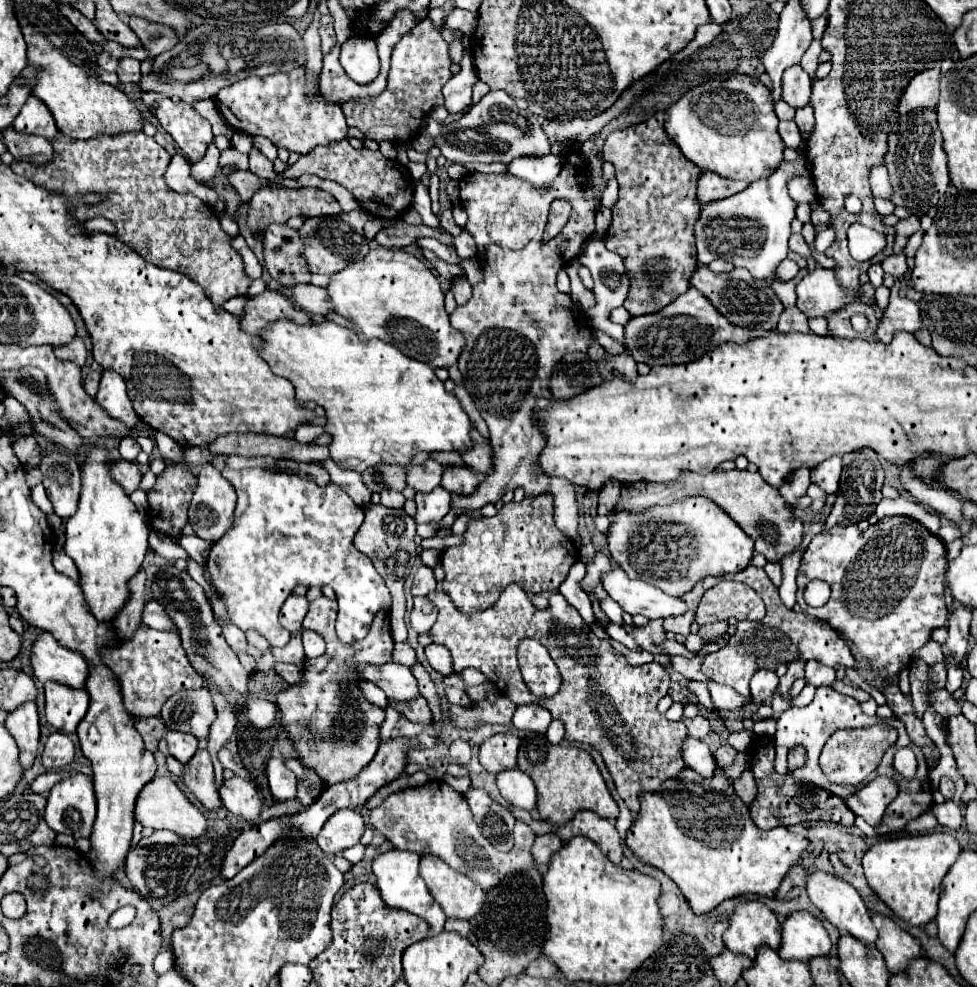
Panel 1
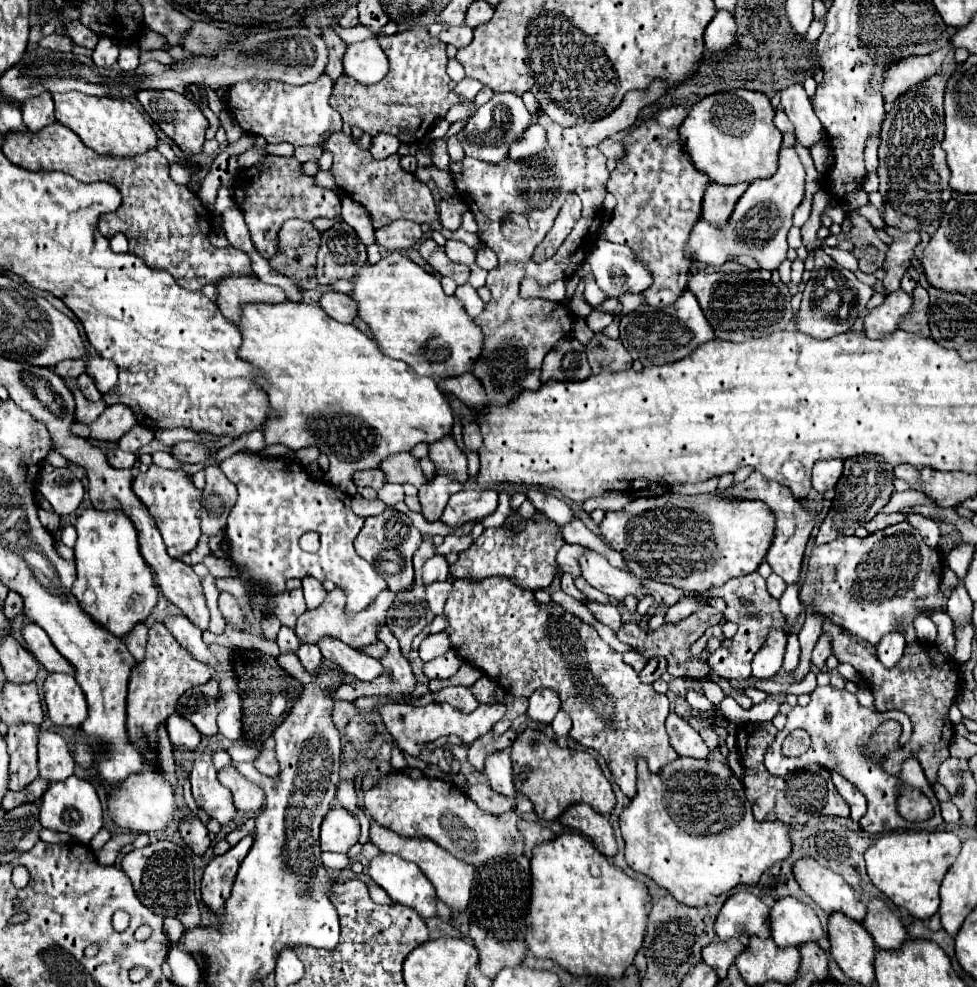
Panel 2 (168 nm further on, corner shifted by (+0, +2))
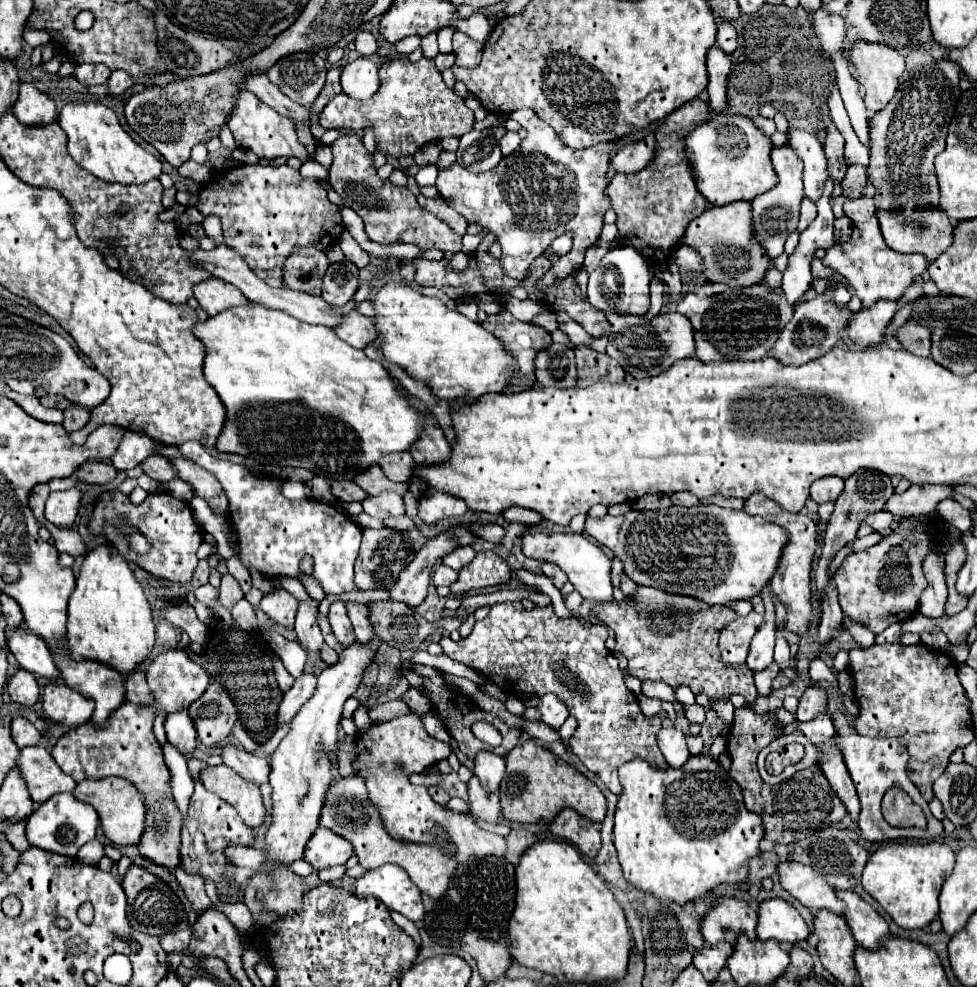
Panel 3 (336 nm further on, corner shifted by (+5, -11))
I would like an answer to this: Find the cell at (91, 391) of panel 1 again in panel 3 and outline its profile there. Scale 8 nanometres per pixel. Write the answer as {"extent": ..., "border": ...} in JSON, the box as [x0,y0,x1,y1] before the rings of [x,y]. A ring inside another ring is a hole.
{"extent":[63,405,89,433],"border":[[[73,405],[71,409],[67,409],[67,411],[63,411],[63,413],[65,413],[63,429],[65,429],[67,433],[83,429],[83,427],[87,425],[87,421],[89,421],[89,409],[79,407],[79,405]]]}

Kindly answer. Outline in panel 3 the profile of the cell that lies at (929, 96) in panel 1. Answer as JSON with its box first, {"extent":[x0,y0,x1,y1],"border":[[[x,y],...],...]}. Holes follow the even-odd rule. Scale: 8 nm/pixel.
{"extent":[849,41,905,113],"border":[[[855,41],[851,45],[851,59],[849,61],[853,67],[853,77],[857,79],[857,83],[861,87],[861,95],[863,95],[867,111],[873,113],[873,111],[883,109],[891,101],[891,95],[895,95],[895,87],[899,85],[899,75],[905,67],[905,57],[887,45]]]}

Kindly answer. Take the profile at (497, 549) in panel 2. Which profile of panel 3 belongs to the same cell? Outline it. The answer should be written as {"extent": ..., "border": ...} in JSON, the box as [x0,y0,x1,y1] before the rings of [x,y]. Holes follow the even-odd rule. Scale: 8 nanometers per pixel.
{"extent":[451,551,513,593],"border":[[[481,551],[477,557],[459,571],[459,579],[451,585],[451,593],[467,593],[471,589],[493,587],[507,583],[513,571],[505,559],[493,551]]]}

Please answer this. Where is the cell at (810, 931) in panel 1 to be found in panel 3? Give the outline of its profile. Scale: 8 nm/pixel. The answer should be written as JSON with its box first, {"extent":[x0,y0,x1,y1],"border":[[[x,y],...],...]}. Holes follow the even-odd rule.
{"extent":[757,899,809,943],"border":[[[765,899],[759,905],[759,921],[757,921],[757,937],[759,939],[777,939],[781,943],[797,943],[807,939],[809,927],[797,909],[783,899]]]}

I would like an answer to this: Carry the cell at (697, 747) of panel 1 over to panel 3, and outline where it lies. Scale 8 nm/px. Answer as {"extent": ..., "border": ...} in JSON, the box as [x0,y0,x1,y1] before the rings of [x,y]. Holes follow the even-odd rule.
{"extent":[657,727,691,767],"border":[[[663,727],[657,733],[657,745],[671,767],[681,767],[687,761],[687,757],[691,757],[685,745],[685,733],[681,729]]]}

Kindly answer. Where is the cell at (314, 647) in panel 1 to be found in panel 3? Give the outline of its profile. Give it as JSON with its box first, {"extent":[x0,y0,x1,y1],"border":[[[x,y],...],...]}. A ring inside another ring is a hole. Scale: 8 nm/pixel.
{"extent":[277,673,317,725],"border":[[[303,673],[303,677],[295,681],[295,685],[283,695],[283,701],[279,705],[279,711],[277,711],[279,725],[289,723],[299,713],[299,709],[311,699],[315,685],[317,685],[317,679],[311,673]]]}

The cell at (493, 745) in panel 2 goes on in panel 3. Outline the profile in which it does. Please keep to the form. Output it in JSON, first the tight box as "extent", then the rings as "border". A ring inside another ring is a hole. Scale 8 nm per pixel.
{"extent":[403,659,521,759],"border":[[[409,659],[403,661],[403,669],[413,669],[417,675],[423,677],[423,685],[419,687],[419,691],[431,701],[433,711],[435,711],[437,717],[443,721],[447,733],[457,741],[459,749],[461,749],[469,759],[475,759],[477,751],[491,751],[491,753],[497,753],[497,755],[505,757],[513,747],[519,745],[519,737],[521,737],[521,729],[519,729],[519,727],[509,727],[509,725],[503,723],[499,717],[495,717],[495,715],[491,715],[491,713],[479,709],[475,703],[471,703],[469,697],[465,697],[461,691],[453,689],[453,687],[443,679],[443,675],[441,675],[437,669],[427,667],[427,665],[419,665],[419,663],[411,663]],[[475,721],[489,721],[489,723],[493,723],[493,725],[501,731],[501,735],[503,735],[503,743],[501,743],[499,747],[491,747],[491,745],[479,741],[479,739],[473,735],[473,731],[471,731],[471,725],[473,725]]]}

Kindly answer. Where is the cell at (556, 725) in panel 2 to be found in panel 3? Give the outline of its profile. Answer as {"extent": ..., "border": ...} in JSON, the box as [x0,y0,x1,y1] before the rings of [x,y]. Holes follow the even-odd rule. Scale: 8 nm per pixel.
{"extent":[559,715,577,743],"border":[[[569,715],[567,717],[567,721],[561,725],[561,729],[559,729],[559,735],[561,735],[561,739],[563,739],[563,743],[567,743],[569,741],[569,737],[575,733],[575,729],[577,729],[577,719],[573,717],[573,715]]]}

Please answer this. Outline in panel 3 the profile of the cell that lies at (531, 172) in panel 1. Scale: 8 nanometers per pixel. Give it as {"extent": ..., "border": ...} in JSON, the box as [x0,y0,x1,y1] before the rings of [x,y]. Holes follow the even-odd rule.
{"extent":[501,131,521,155],"border":[[[505,131],[505,135],[501,137],[501,153],[503,155],[511,155],[511,151],[515,151],[521,143],[521,137],[519,133],[513,133],[513,131]]]}

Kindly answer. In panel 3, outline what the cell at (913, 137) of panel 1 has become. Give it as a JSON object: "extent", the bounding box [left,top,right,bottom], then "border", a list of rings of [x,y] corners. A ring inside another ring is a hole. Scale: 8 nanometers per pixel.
{"extent":[867,49,961,261],"border":[[[915,49],[905,57],[905,71],[901,75],[895,97],[887,103],[885,109],[877,111],[869,119],[869,145],[871,145],[871,163],[867,169],[867,177],[873,187],[879,191],[875,197],[877,219],[885,237],[885,243],[897,253],[921,253],[927,261],[935,261],[941,253],[945,253],[953,243],[953,223],[945,217],[939,207],[939,185],[935,177],[933,159],[945,149],[947,127],[955,113],[957,101],[961,97],[959,89],[961,67],[947,59],[933,59],[929,51]]]}

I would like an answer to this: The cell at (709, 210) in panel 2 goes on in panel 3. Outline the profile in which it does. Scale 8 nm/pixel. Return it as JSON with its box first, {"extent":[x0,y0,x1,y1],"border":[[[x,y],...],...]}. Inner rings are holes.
{"extent":[683,201,771,289],"border":[[[737,201],[723,207],[709,207],[701,217],[693,219],[683,235],[685,243],[699,251],[703,259],[703,279],[707,283],[725,283],[731,289],[743,289],[763,283],[765,273],[771,269],[771,259],[753,235],[751,203]]]}

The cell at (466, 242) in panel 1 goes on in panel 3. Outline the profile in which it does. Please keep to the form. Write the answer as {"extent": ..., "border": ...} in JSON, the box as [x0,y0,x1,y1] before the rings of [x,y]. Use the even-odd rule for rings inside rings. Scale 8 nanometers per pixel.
{"extent":[329,135,461,251],"border":[[[357,135],[349,137],[339,137],[333,145],[333,163],[331,163],[331,175],[329,183],[331,187],[341,195],[347,207],[355,209],[355,213],[363,219],[365,223],[365,233],[371,241],[381,243],[381,245],[391,245],[391,243],[413,243],[419,245],[421,249],[441,249],[441,251],[461,251],[461,235],[457,235],[443,219],[427,213],[425,209],[419,207],[415,195],[407,187],[397,187],[387,179],[381,179],[377,175],[377,167],[373,165],[373,155],[365,149],[363,141]]]}

